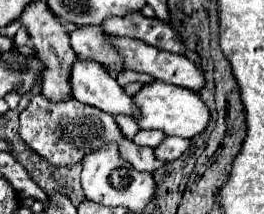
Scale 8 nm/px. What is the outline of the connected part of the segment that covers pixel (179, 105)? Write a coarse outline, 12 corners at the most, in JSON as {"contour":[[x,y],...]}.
{"contour":[[149,82],[131,96],[141,130],[193,138],[209,110],[187,88]]}

